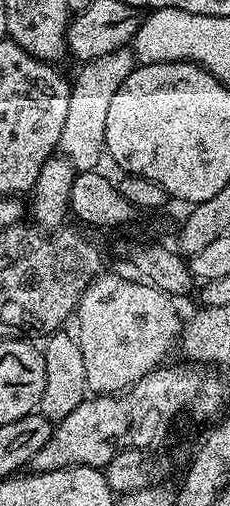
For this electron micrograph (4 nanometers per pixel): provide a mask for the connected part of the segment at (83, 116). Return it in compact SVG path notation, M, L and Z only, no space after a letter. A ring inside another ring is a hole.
M122 47L105 57L86 60L79 71L79 76L71 83L71 108L69 117L65 117L65 129L61 129L58 150L70 159L76 172L94 171L100 165L99 158L104 158L105 117L109 117L109 105L113 102L113 93L121 89L125 77L133 73L137 66L134 50Z

